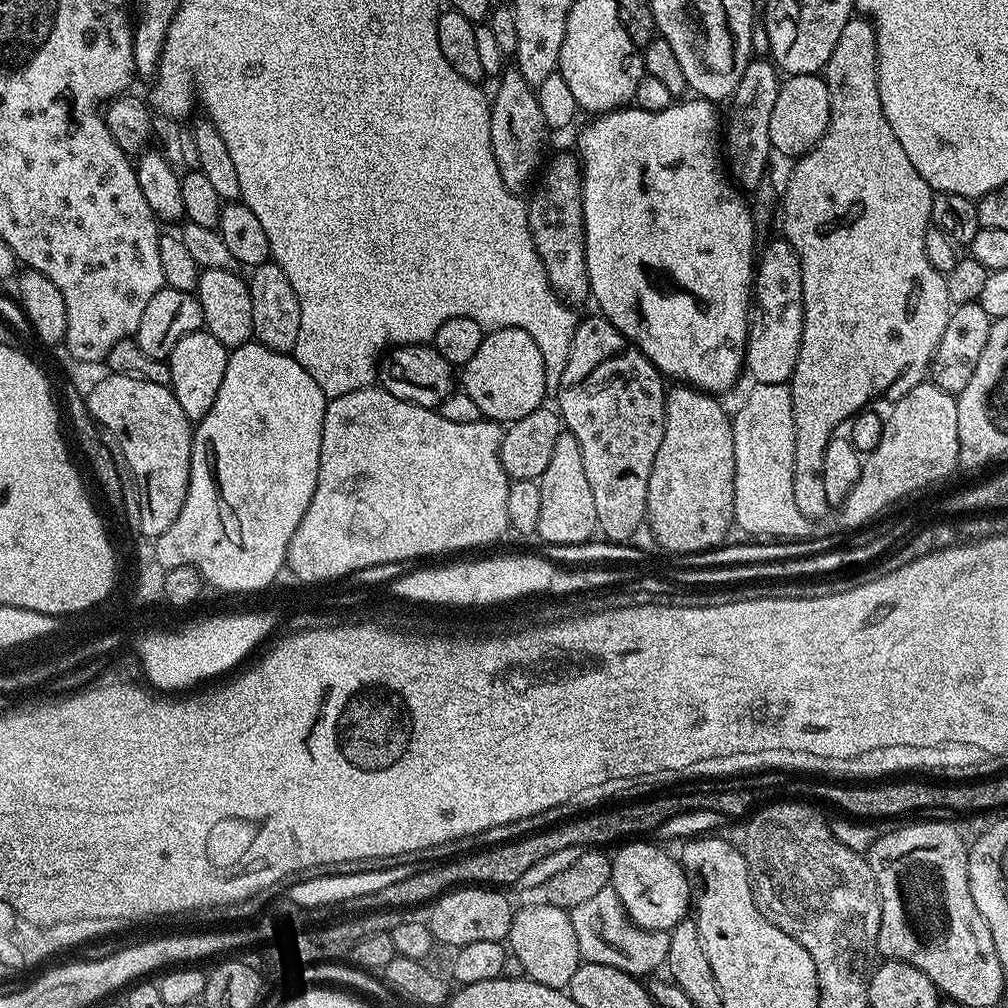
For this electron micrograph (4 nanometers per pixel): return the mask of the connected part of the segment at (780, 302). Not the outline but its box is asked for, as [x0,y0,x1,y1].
[744,238,803,384]

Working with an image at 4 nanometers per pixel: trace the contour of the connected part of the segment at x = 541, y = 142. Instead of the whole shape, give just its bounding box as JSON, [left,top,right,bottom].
[490,68,550,194]

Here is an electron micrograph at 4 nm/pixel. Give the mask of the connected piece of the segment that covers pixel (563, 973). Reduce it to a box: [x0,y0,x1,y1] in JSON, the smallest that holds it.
[506,902,582,989]

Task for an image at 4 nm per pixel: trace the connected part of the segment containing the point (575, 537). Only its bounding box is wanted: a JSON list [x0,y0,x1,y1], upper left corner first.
[535,431,598,544]

